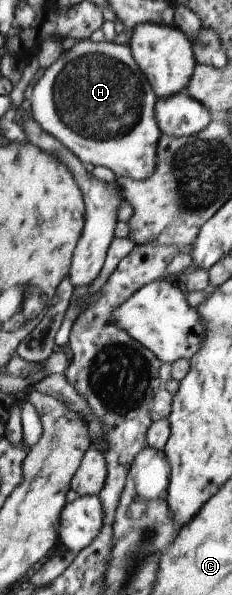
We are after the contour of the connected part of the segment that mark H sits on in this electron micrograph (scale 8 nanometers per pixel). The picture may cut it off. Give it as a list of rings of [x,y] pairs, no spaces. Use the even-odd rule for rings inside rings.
[[[90,39],[77,40],[71,49],[61,52],[37,80],[31,90],[31,102],[32,118],[83,163],[106,166],[117,177],[131,180],[153,176],[157,168],[157,142],[162,133],[155,120],[157,97],[135,62],[129,45],[120,45],[114,40],[100,43]]]

